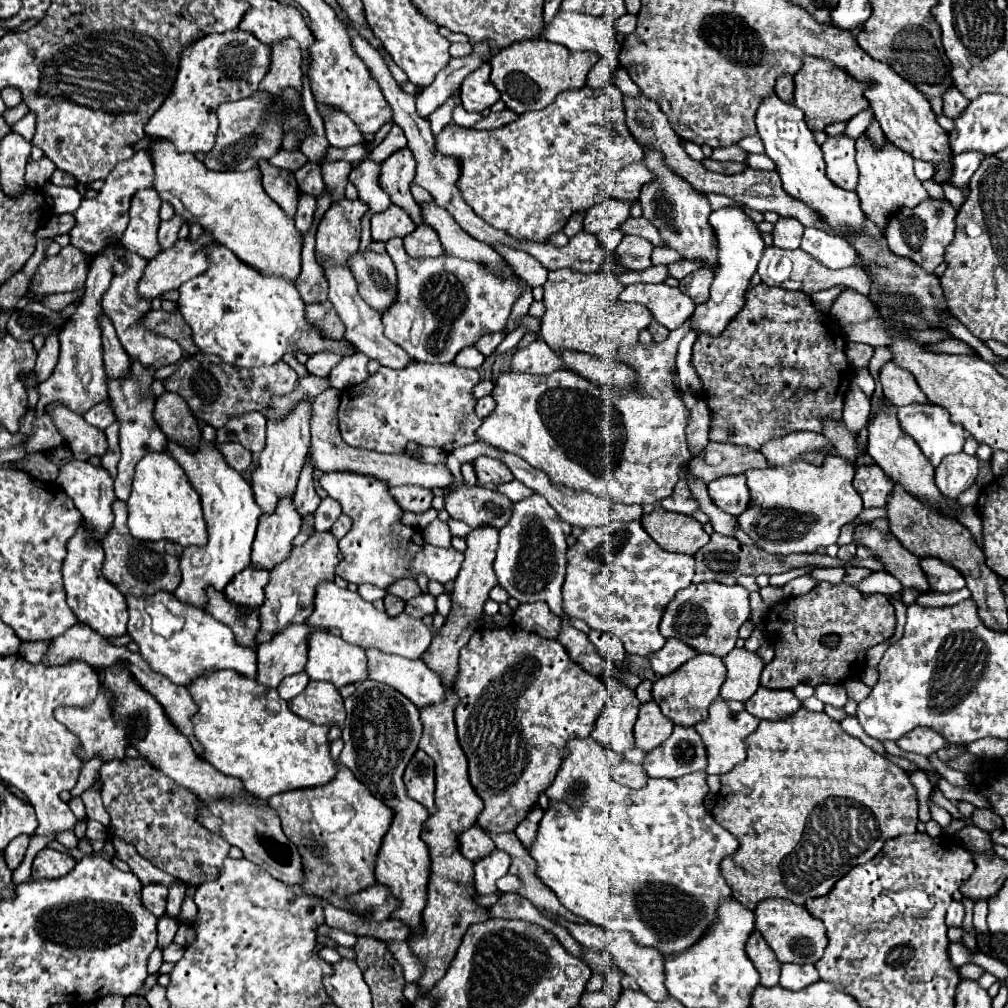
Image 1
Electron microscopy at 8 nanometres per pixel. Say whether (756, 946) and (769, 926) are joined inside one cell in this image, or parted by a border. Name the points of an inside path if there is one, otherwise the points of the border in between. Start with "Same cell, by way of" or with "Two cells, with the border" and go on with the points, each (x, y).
Two cells, with the border (755, 927), (760, 931), (768, 946), (772, 948), (778, 962), (781, 962), (781, 964)

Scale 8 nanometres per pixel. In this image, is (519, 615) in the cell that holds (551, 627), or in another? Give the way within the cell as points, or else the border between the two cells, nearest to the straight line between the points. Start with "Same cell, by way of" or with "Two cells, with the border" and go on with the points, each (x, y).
Same cell, by way of (548, 627), (533, 607)

